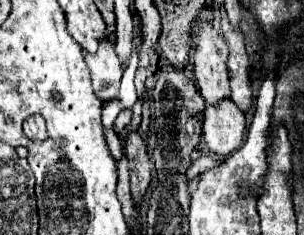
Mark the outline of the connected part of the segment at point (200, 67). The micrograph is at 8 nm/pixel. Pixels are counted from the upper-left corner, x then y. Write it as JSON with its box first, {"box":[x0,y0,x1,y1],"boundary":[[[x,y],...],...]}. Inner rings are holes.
{"box":[194,22,230,106],"boundary":[[[204,22],[194,28],[194,76],[200,94],[208,104],[218,106],[230,98],[230,76],[226,68],[228,46],[212,24]]]}

